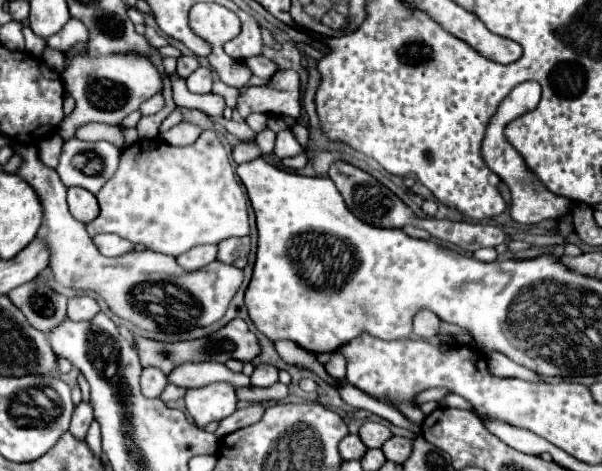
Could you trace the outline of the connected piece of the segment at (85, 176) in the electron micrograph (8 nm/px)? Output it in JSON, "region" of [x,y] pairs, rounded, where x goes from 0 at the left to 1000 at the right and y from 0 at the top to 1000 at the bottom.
{"region":[[[115,293],[105,306],[98,352],[91,357],[108,395],[131,395],[154,412],[194,361],[201,314],[181,301],[138,301]]]}

